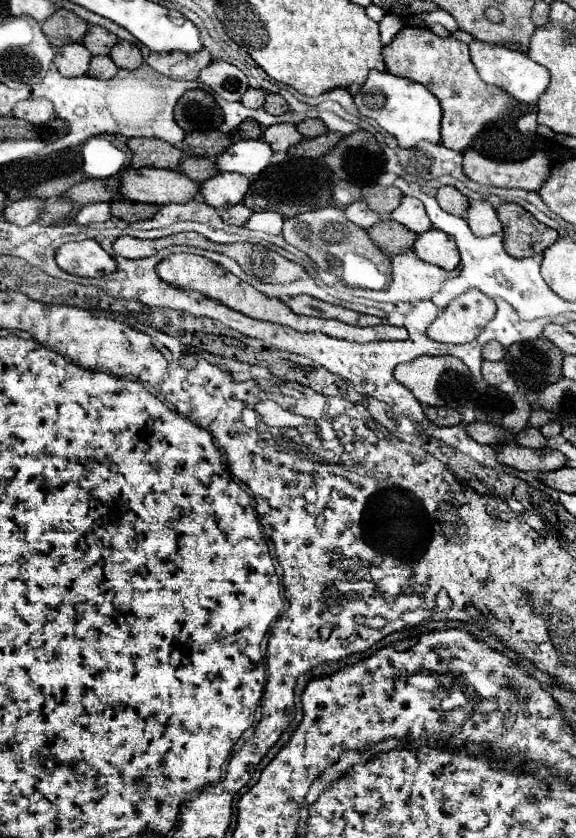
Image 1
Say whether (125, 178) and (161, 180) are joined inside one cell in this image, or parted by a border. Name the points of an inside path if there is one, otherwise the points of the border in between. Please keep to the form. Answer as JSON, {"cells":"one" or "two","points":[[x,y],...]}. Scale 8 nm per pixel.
{"cells":"one","points":[[143,183]]}

